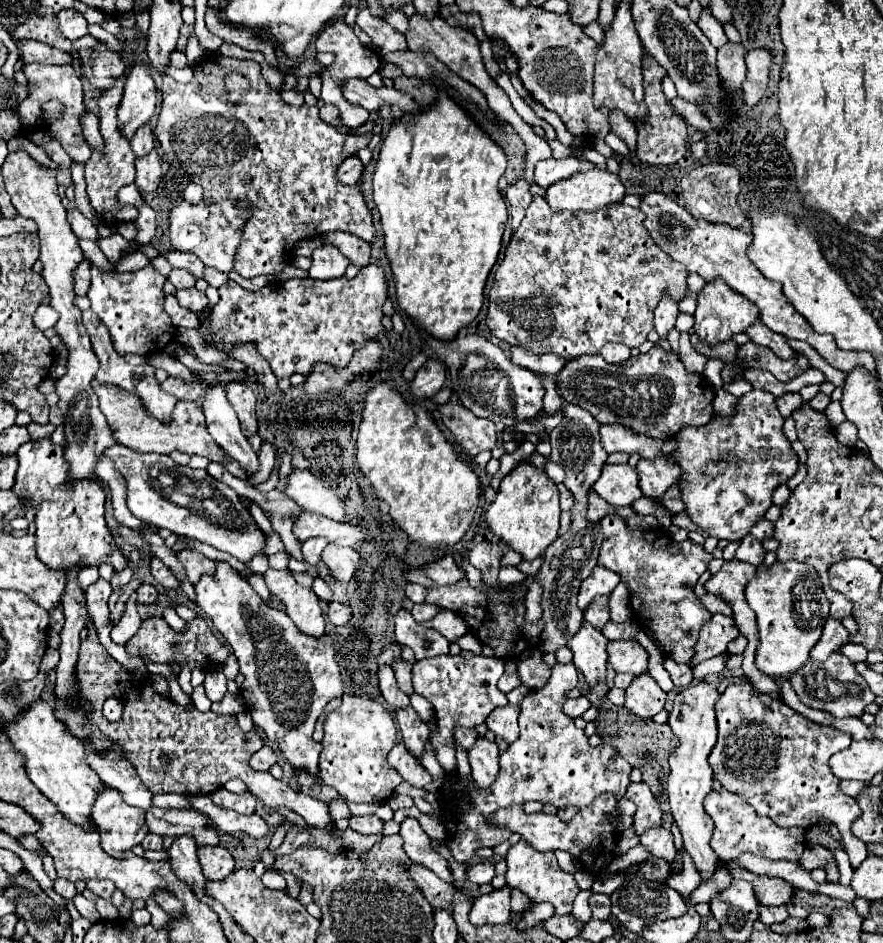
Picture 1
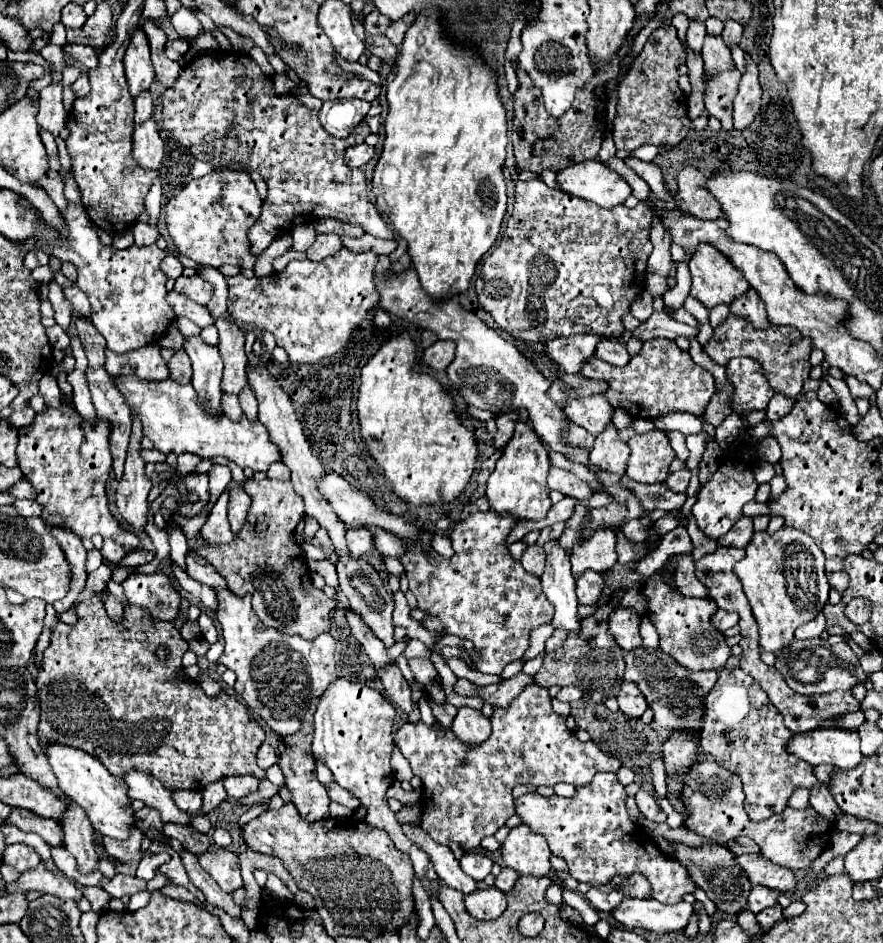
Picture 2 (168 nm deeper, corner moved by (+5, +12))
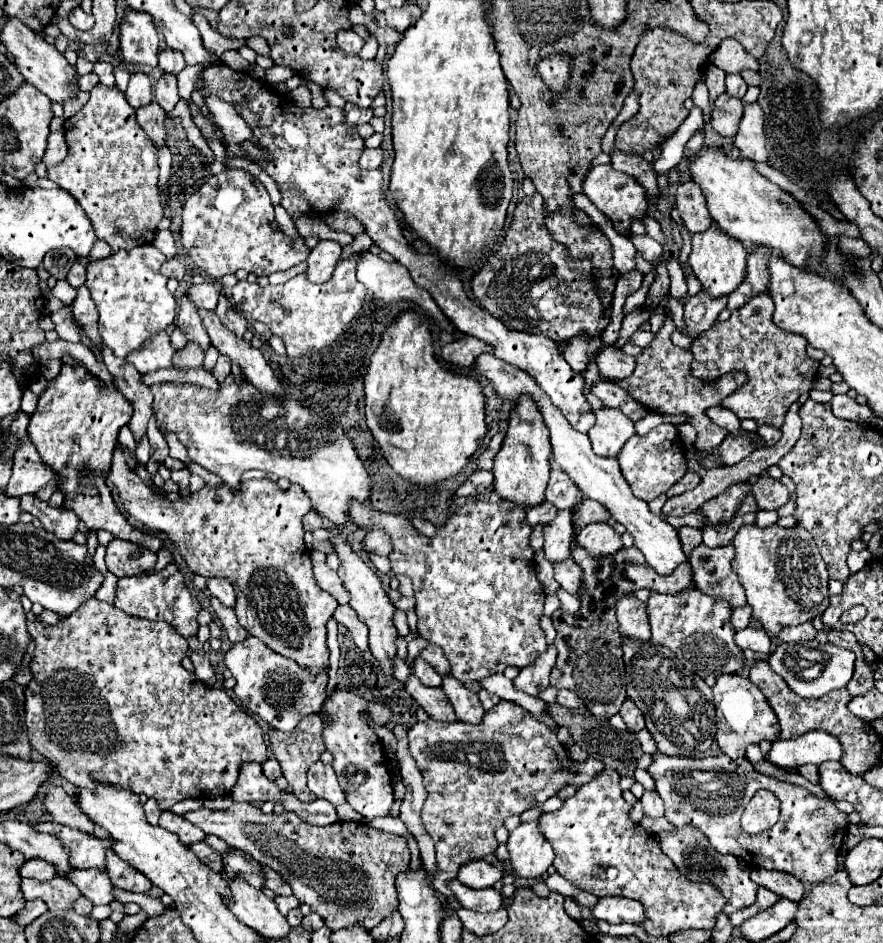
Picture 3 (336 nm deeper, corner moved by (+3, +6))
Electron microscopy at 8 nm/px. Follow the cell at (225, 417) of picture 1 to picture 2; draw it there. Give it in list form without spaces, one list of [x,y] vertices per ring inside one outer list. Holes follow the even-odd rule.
[[[200,334],[192,338],[184,338],[184,350],[192,360],[192,386],[196,388],[202,404],[214,412],[218,412],[220,406],[220,380],[222,380],[222,358],[218,354],[216,346],[206,344]]]

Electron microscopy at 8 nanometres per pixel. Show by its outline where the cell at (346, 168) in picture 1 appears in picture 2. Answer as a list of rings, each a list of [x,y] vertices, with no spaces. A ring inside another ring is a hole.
[[[358,144],[358,146],[352,146],[346,150],[346,164],[348,166],[364,166],[370,158],[374,156],[374,148],[368,146],[368,144]]]

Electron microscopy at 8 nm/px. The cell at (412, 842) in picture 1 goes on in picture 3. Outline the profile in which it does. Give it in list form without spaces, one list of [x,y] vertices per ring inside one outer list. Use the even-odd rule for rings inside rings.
[[[450,880],[448,888],[454,892],[456,900],[470,910],[476,912],[492,912],[496,908],[502,906],[502,894],[498,894],[494,888],[484,888],[484,890],[474,890],[474,888],[466,888],[464,884],[460,884],[460,880]]]

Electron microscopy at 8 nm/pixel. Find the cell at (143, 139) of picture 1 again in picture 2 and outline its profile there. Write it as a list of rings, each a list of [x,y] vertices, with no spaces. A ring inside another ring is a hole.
[[[142,90],[142,94],[138,94],[138,98],[134,98],[134,106],[136,106],[136,118],[134,118],[134,122],[140,124],[140,122],[148,120],[152,110],[154,110],[150,90]]]

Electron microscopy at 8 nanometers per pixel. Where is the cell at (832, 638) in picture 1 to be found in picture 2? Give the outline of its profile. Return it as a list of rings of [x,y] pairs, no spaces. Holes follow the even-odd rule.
[[[820,612],[814,620],[802,624],[800,630],[794,632],[794,636],[796,636],[798,640],[808,640],[808,638],[818,638],[824,630],[826,630],[826,618],[824,618],[824,614]]]

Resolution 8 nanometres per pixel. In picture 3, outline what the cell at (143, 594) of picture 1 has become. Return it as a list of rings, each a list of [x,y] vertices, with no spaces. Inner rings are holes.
[[[168,564],[164,570],[154,572],[154,574],[146,572],[146,574],[138,574],[138,576],[120,578],[114,606],[124,610],[130,616],[140,616],[140,618],[148,618],[148,620],[164,620],[164,622],[172,624],[184,638],[196,634],[196,630],[198,630],[196,614],[202,608],[200,600],[186,588],[184,578],[174,564]]]

